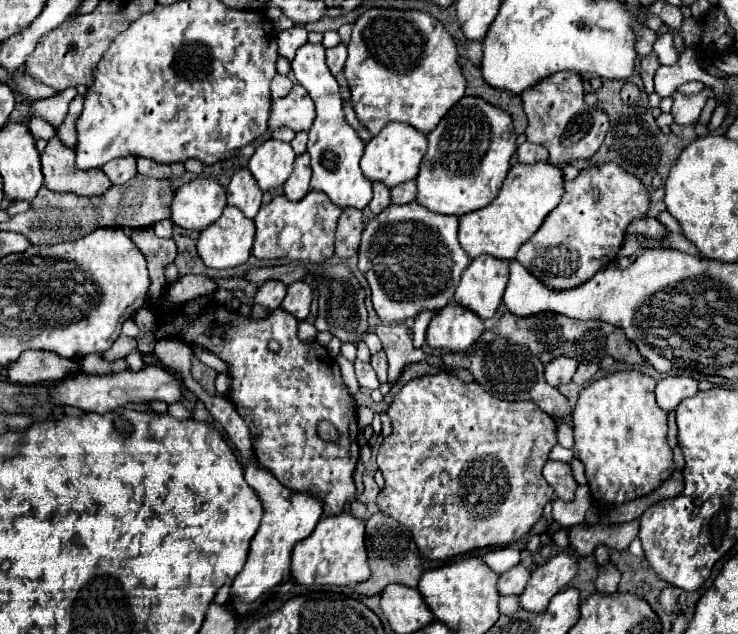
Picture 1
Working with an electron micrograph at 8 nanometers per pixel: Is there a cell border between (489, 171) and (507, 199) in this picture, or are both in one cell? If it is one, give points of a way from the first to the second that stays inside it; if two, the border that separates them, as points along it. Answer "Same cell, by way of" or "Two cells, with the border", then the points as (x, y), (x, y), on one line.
Two cells, with the border (459, 217), (478, 211), (480, 208), (485, 208), (492, 200), (495, 200), (511, 167)

